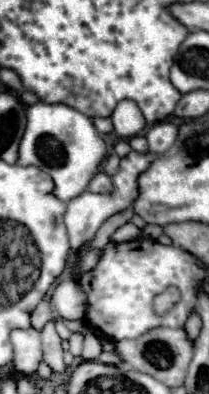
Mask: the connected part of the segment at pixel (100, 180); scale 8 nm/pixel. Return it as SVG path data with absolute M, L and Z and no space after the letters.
M105 172L95 174L95 178L87 186L89 192L109 192L111 190L111 178Z

